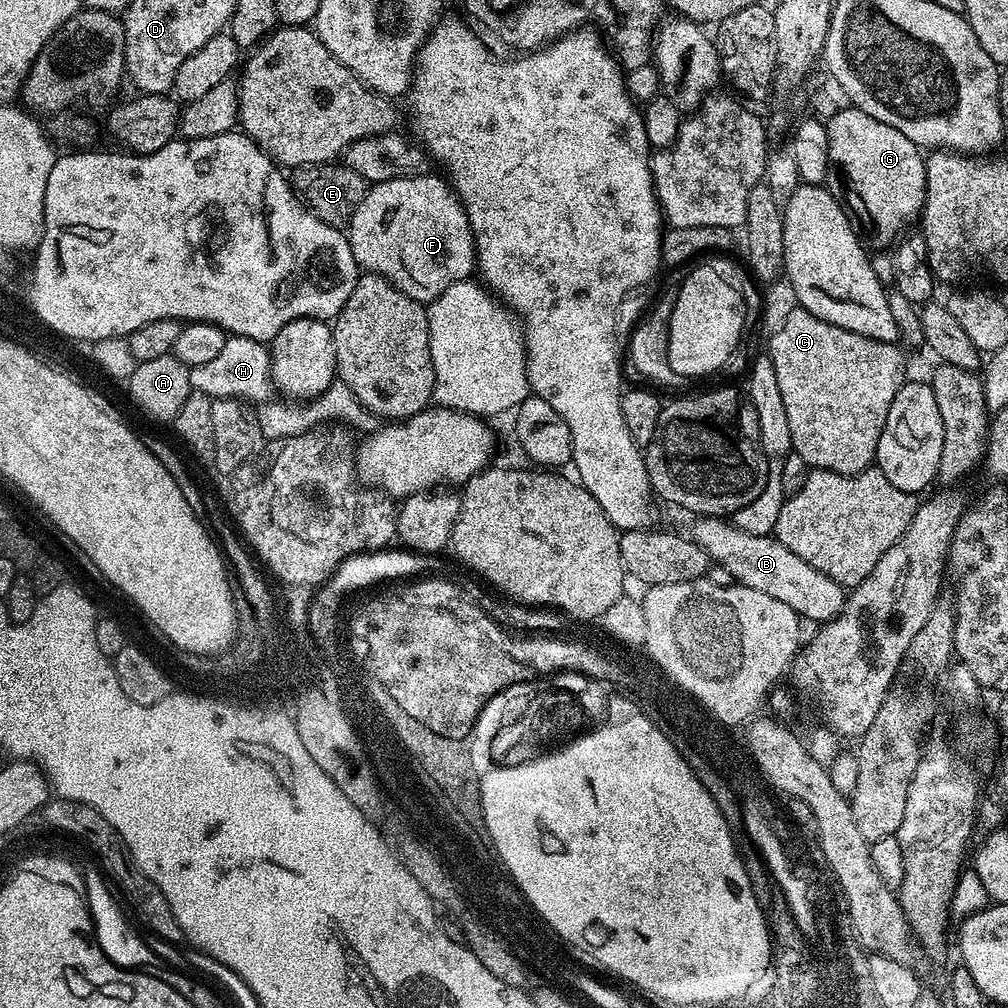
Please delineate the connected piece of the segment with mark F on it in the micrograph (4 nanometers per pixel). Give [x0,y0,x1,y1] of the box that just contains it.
[346,174,477,306]

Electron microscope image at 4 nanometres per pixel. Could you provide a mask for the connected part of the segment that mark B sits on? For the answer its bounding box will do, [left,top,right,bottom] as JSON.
[690,516,846,622]

